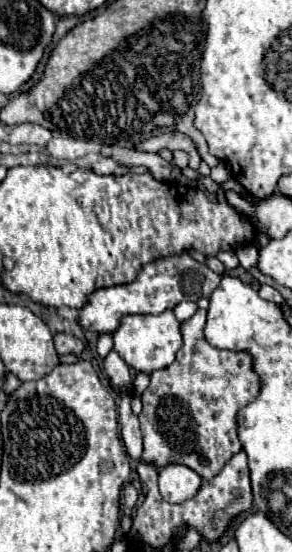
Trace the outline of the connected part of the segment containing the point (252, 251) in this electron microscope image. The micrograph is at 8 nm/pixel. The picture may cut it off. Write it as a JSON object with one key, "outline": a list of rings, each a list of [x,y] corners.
{"outline":[[[245,245],[245,247],[239,247],[237,251],[237,257],[241,261],[241,267],[251,271],[253,267],[257,267],[257,259],[259,259],[259,251],[255,245]]]}

